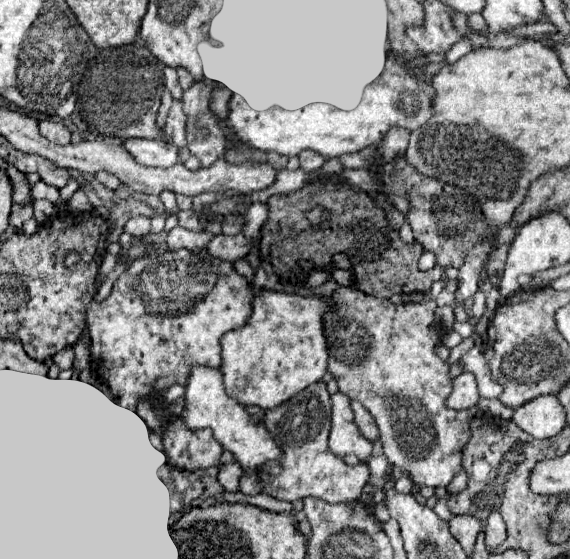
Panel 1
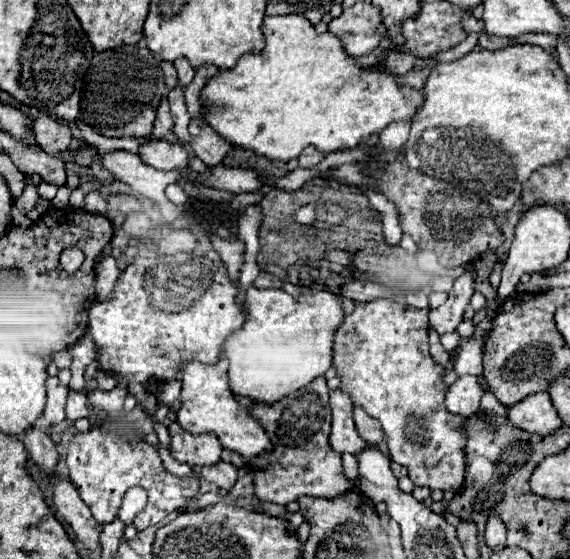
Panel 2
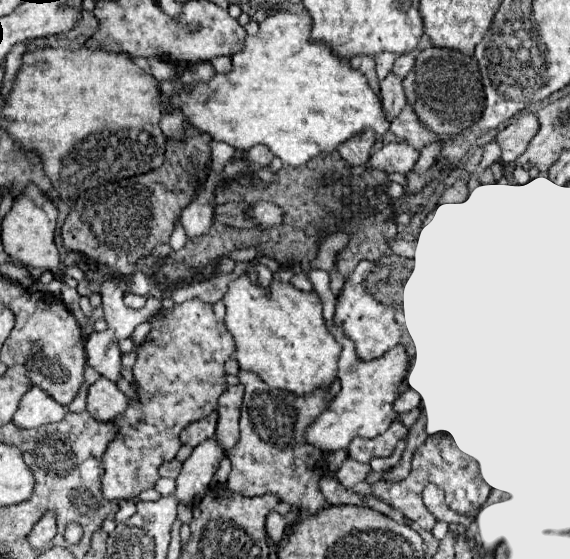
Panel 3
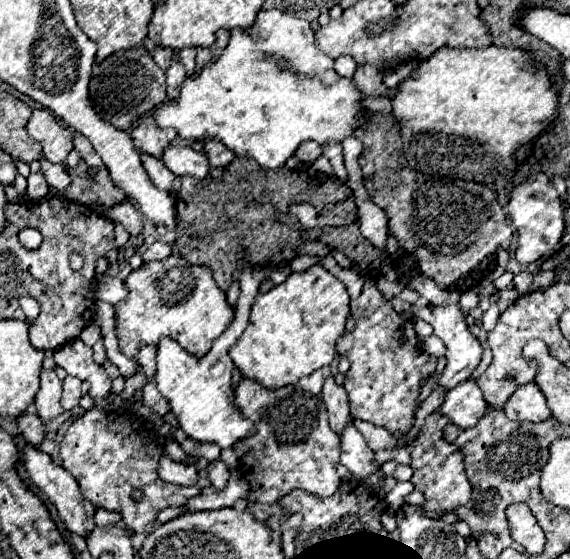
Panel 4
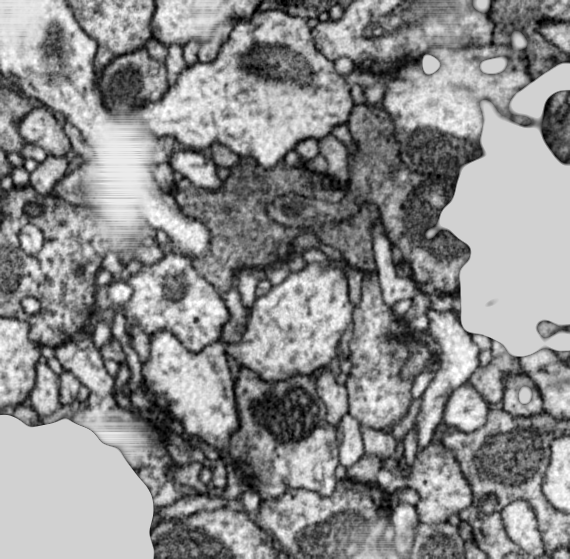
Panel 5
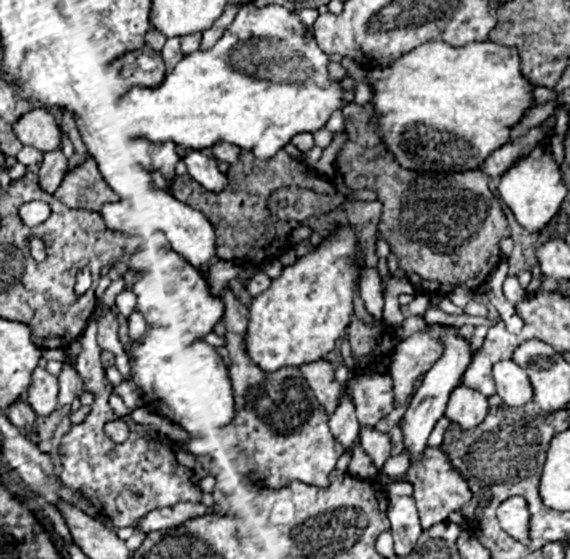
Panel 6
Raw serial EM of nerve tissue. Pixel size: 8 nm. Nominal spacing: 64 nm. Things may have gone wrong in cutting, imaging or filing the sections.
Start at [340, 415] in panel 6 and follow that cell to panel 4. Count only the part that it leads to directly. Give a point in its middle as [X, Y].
[355, 455]

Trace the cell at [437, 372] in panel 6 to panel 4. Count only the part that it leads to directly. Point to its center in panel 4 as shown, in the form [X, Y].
[464, 352]

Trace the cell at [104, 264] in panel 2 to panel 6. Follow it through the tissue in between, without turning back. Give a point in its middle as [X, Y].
[126, 302]

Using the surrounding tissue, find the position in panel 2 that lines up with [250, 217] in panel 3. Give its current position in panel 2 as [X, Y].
[319, 217]

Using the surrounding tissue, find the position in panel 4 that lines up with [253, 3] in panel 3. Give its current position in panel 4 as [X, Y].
[316, 3]

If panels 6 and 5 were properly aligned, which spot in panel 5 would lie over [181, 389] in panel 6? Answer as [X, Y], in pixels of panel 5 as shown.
[177, 385]

